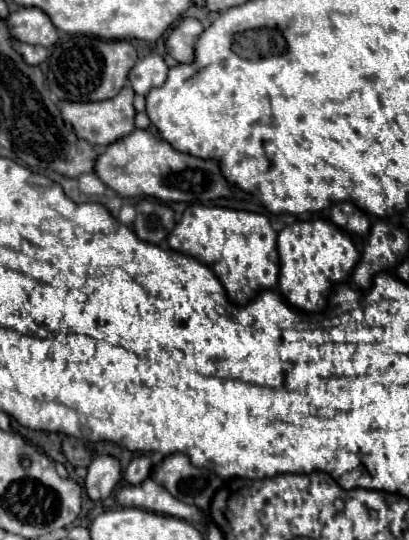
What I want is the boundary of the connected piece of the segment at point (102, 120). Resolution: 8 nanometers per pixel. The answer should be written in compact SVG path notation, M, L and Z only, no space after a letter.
M126 85L114 99L106 99L106 101L60 101L60 111L62 111L62 119L72 123L74 133L80 139L86 139L88 143L98 147L106 147L134 129L132 99L134 99L134 91L130 89L130 85Z

